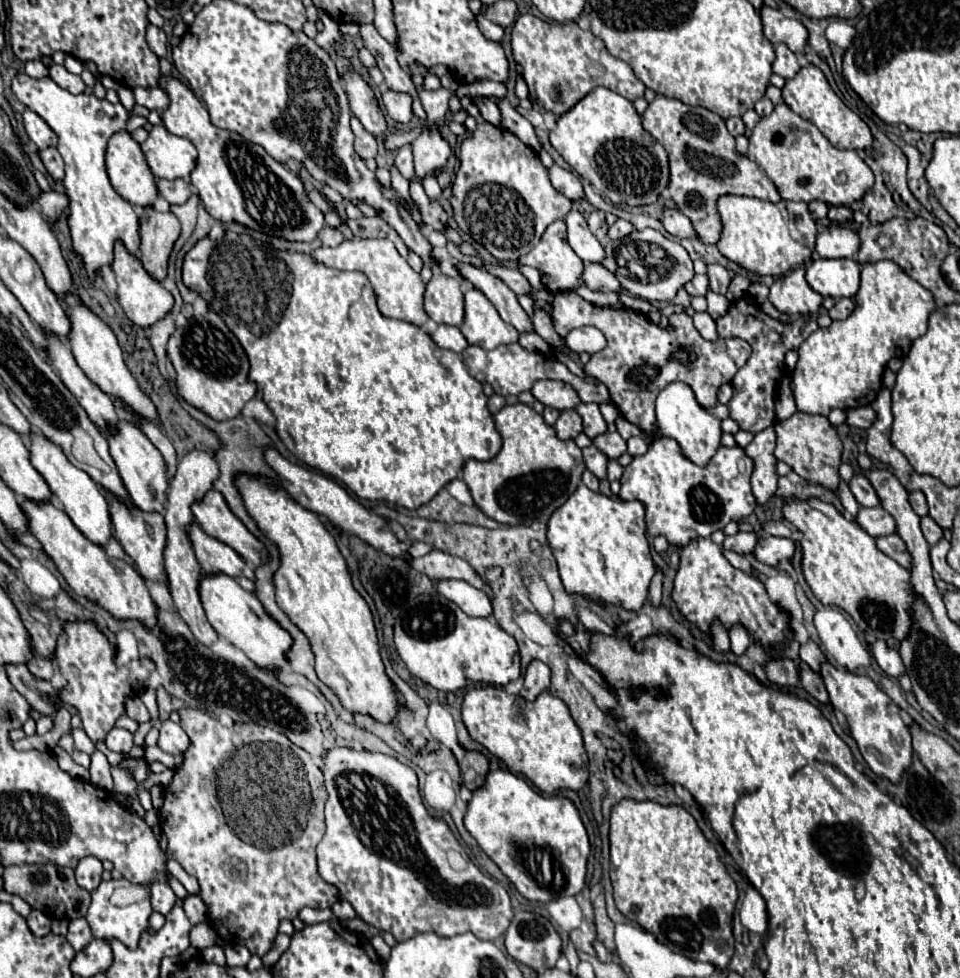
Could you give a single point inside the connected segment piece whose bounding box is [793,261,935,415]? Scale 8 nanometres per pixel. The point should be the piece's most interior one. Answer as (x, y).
(842, 366)

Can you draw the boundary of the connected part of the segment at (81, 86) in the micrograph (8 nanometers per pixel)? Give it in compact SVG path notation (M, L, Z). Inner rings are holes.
M51 65L49 75L51 75L51 79L53 79L59 87L67 89L67 91L73 93L73 95L79 95L79 93L85 91L85 83L81 81L81 77L69 73L63 65Z

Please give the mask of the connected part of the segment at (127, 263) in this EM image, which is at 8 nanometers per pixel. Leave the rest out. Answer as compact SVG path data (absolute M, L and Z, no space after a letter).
M121 243L115 245L115 259L113 259L111 267L113 267L113 273L117 277L117 285L119 285L119 305L123 307L129 321L147 329L153 323L157 323L159 319L163 319L167 313L171 313L171 309L173 309L171 293L165 291L159 281L151 279L149 273L141 267L139 259L129 255L129 251L125 251L125 247Z

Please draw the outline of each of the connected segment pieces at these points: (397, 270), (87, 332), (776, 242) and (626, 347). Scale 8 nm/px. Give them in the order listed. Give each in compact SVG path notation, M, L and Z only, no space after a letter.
M357 239L357 241L343 241L339 247L319 247L313 251L313 259L321 265L343 269L343 271L361 271L371 281L371 287L377 295L379 311L385 317L409 321L413 325L423 325L427 321L423 309L423 293L425 283L421 281L419 273L415 273L409 263L397 253L395 245L389 239Z
M63 293L63 305L67 311L67 317L71 321L71 331L67 335L67 343L71 347L71 353L77 361L77 365L89 375L89 379L93 379L93 383L97 383L107 395L111 397L121 397L123 403L127 403L137 415L155 419L157 411L153 407L153 403L149 403L149 399L145 399L145 395L139 391L135 377L129 373L129 369L125 367L123 361L123 353L121 347L113 335L113 331L109 329L107 323L103 323L87 305L81 303L81 299L75 293Z
M725 195L717 201L717 207L723 221L723 235L717 249L741 269L757 277L779 277L813 259L817 225L805 203L781 201L773 205L755 197Z
M577 293L555 295L551 313L555 331L563 338L575 327L593 326L603 331L607 347L591 355L591 361L585 365L585 373L597 377L609 389L611 401L617 405L621 415L643 431L657 431L655 399L663 387L675 381L687 383L693 389L697 403L705 409L713 409L717 405L717 389L729 383L751 357L751 347L743 339L703 339L687 313L673 313L669 323L675 329L665 331L649 323L649 319L641 313L625 307L597 307L583 301Z

